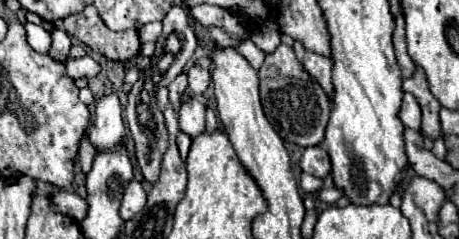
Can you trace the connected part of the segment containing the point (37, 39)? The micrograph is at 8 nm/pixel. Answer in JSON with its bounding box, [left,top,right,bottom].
[24,22,51,52]

